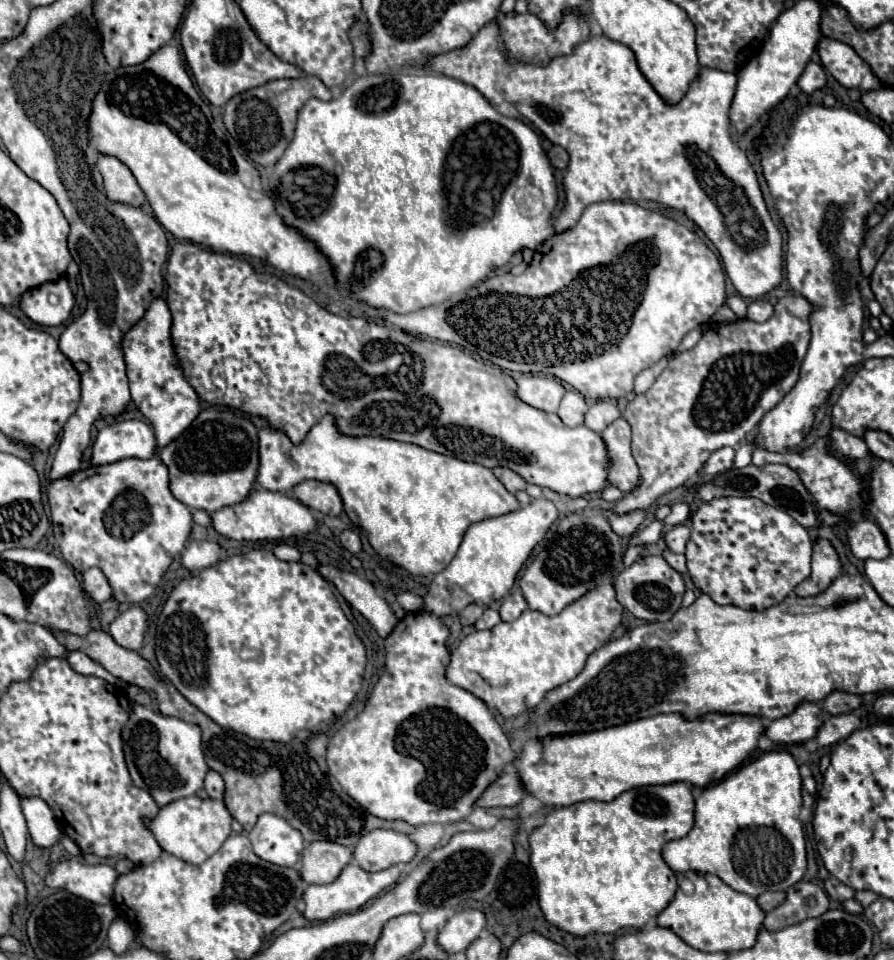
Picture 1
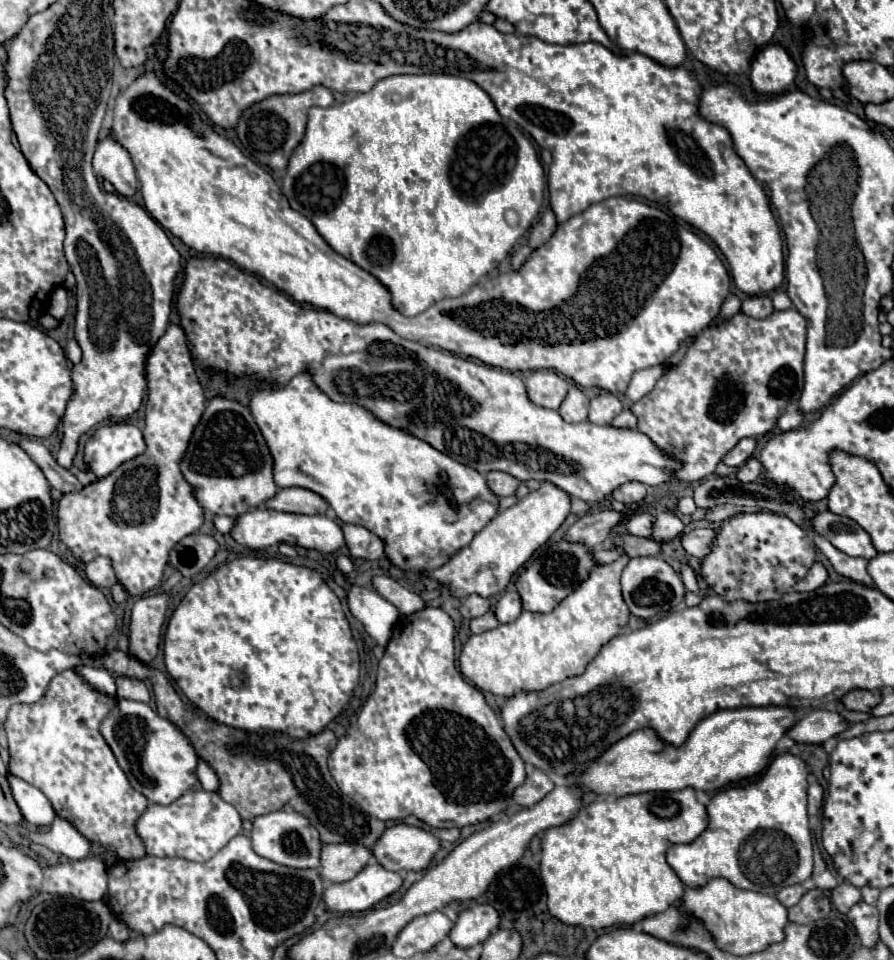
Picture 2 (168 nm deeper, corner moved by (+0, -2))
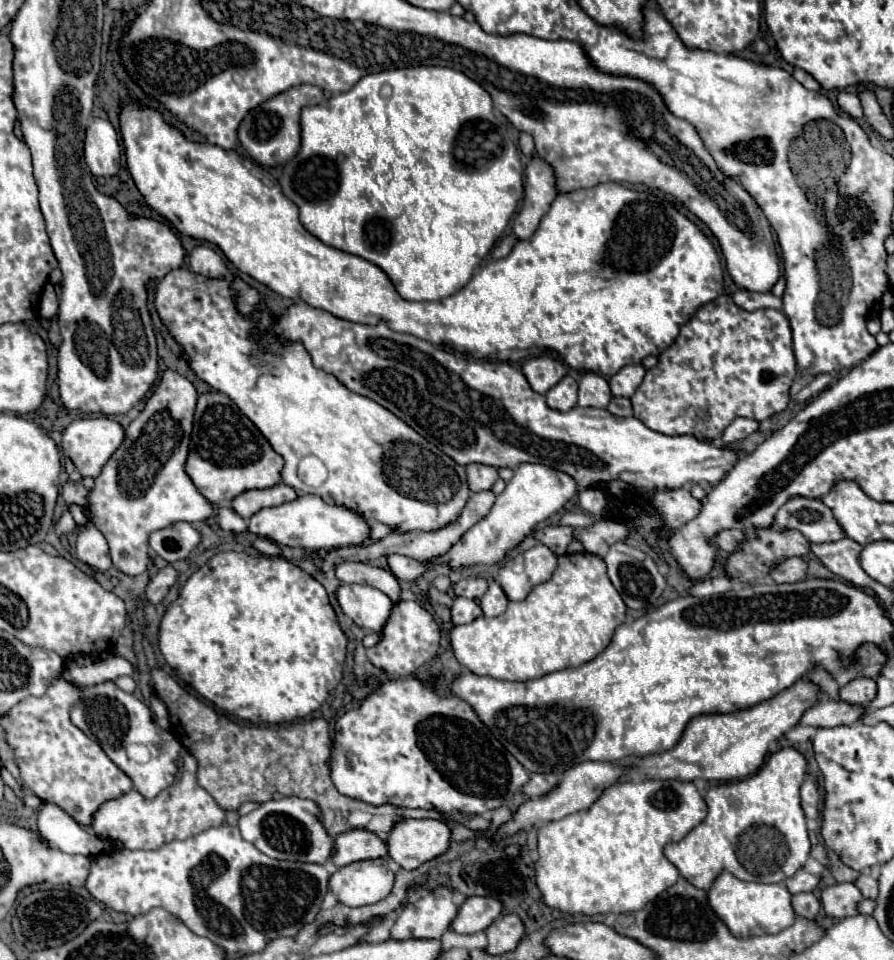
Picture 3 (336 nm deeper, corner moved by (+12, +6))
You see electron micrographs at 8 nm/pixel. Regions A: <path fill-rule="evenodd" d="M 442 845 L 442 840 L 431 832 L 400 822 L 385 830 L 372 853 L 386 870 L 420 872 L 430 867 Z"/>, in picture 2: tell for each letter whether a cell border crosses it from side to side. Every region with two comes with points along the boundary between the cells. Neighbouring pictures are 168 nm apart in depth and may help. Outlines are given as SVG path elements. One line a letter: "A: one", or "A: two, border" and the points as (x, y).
A: one

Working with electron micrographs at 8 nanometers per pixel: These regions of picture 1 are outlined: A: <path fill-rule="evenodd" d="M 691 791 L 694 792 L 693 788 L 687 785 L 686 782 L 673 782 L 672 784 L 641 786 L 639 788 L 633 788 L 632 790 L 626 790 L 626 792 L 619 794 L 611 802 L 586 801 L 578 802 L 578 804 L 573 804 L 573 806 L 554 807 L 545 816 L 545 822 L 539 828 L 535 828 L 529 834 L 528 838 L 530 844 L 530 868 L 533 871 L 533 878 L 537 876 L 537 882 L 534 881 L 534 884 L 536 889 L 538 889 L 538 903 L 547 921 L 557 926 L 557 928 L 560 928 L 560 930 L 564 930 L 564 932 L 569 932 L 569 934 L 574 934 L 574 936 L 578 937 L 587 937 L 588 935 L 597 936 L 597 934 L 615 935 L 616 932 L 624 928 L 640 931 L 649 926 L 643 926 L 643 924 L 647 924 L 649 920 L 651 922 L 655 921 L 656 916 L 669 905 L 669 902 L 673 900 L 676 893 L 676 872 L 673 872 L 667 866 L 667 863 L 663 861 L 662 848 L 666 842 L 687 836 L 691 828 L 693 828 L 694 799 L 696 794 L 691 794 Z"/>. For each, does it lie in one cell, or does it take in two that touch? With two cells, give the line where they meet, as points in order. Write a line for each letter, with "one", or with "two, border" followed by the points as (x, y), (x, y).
A: one

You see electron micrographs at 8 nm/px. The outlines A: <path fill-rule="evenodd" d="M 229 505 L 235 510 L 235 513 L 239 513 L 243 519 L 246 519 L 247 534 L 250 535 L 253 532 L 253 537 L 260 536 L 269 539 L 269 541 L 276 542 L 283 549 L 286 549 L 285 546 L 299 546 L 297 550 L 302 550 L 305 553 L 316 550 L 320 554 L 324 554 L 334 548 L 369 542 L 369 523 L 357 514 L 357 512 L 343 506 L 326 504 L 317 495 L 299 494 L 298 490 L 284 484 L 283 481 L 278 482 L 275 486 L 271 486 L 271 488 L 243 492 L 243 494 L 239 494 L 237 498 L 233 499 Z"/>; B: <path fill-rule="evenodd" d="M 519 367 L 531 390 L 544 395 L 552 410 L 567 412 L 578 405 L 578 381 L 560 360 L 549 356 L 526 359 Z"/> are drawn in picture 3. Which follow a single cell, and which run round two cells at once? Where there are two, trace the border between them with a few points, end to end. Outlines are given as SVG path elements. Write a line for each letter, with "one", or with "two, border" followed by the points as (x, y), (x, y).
A: two, border (299, 494), (291, 501), (263, 507), (246, 519)
B: two, border (570, 373), (566, 374), (543, 394)

